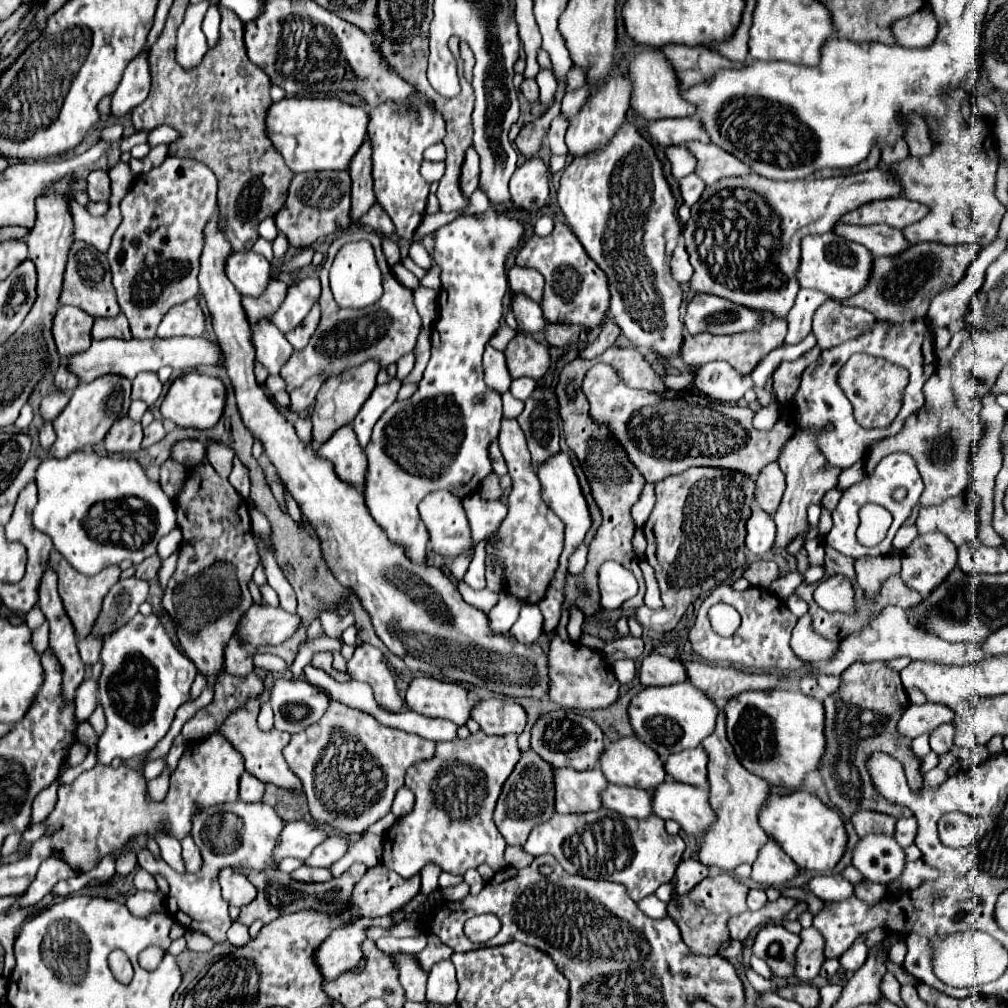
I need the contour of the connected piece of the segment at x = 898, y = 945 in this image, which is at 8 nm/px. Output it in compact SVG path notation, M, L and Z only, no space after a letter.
M895 941L895 943L891 945L891 949L889 949L889 959L891 959L893 963L897 963L897 965L903 965L905 953L907 953L905 943L903 943L903 941Z

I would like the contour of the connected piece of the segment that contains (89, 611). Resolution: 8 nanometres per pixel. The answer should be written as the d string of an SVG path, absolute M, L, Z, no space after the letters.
M57 551L51 553L49 557L49 567L55 569L57 577L59 577L59 595L63 599L63 605L65 605L65 611L75 627L75 633L79 639L85 639L93 627L93 621L97 619L99 611L101 611L101 599L103 595L111 589L111 585L115 585L119 581L119 575L121 575L121 569L119 565L111 565L111 567L105 567L101 573L93 575L93 577L85 577L83 573L77 573Z

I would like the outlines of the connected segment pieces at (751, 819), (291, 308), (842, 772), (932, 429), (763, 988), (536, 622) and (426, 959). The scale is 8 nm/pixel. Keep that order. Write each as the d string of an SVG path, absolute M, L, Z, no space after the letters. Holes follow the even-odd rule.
M717 715L715 731L701 741L701 747L705 749L709 763L709 805L715 811L717 819L715 823L705 831L703 843L699 849L699 863L707 867L719 867L727 873L735 871L741 863L753 863L757 857L757 851L761 845L769 841L765 831L757 823L757 815L761 805L765 803L769 795L769 783L753 773L749 773L737 759L731 743L725 737L725 715Z
M309 277L309 279L303 279L299 283L291 285L287 289L287 297L285 297L283 305L277 309L277 313L271 317L271 321L283 333L293 331L297 325L301 325L305 315L311 311L313 303L319 299L319 293L321 293L321 287L319 287L319 279L315 279L315 277Z
M855 663L841 675L841 689L823 699L825 705L825 753L821 757L819 773L825 781L829 799L837 805L839 813L849 819L855 811L871 809L893 817L911 817L907 807L893 805L885 801L877 789L873 789L873 779L867 771L867 761L875 751L887 753L889 757L903 763L907 781L911 789L923 785L921 759L911 751L911 741L897 741L897 721L907 709L907 691L901 685L899 673L889 669L887 663Z
M939 367L929 381L923 387L925 391L925 407L911 415L905 421L905 427L895 435L881 439L875 443L869 453L865 455L865 471L871 475L877 467L877 463L889 455L889 453L909 453L923 477L925 491L921 495L921 505L937 505L943 503L947 497L955 497L965 491L971 475L971 459L973 451L977 447L977 437L979 437L979 423L969 421L957 407L951 395L951 381L949 381L949 369Z
M748 968L746 970L746 976L753 986L753 988L760 994L771 992L771 982L769 980L764 979L756 972L753 971L752 968Z
M523 605L521 615L509 633L513 633L513 637L523 645L535 643L537 637L543 633L543 615L541 615L539 607L537 605Z
M426 934L427 937L427 946L421 953L417 953L417 963L423 971L429 971L437 961L441 959L449 959L451 957L451 949L441 945L440 939L433 934ZM441 949L441 951L439 951Z

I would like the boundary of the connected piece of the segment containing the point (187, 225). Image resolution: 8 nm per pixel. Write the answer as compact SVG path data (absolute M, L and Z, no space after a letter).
M167 157L159 167L135 177L131 191L121 201L123 221L113 235L107 259L113 273L113 287L117 289L117 303L131 321L131 333L137 339L153 337L165 313L199 293L197 273L203 249L205 225L215 215L217 207L217 177L205 165L193 159Z

